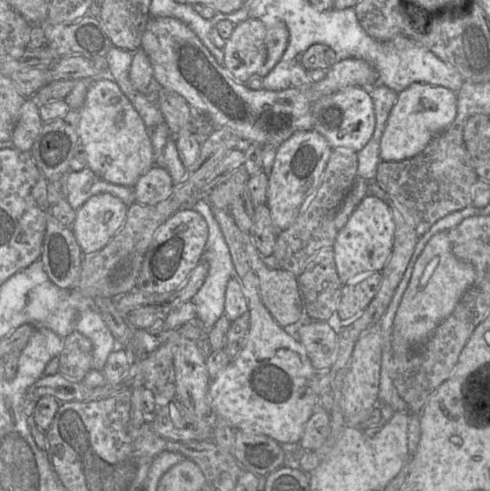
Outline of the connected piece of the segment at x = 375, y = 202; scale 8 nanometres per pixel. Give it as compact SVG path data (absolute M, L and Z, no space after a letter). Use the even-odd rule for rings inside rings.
M368 193L350 215L342 229L338 231L332 247L336 270L342 284L356 283L360 277L356 275L364 272L381 272L392 252L395 224L389 206L378 197Z

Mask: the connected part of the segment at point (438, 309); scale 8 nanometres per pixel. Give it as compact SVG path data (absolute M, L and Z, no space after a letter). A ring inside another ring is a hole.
M447 231L433 236L415 262L411 279L397 309L392 330L393 353L407 356L421 346L453 312L474 279L474 267L453 254Z

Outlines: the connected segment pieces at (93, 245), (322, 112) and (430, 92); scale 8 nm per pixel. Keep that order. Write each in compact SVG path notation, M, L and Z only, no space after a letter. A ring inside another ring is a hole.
M110 193L90 197L77 211L71 229L84 254L104 248L123 226L128 206Z
M349 86L312 105L313 129L320 133L331 148L349 148L360 151L370 140L375 128L374 106L370 95L362 87Z
M416 82L398 93L380 139L382 161L402 161L421 153L428 143L443 133L457 113L457 93L427 83Z

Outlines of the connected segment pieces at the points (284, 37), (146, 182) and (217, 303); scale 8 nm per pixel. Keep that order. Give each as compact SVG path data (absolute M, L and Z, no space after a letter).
M248 18L234 26L231 36L222 48L224 67L233 78L244 83L252 76L266 76L282 58L289 40L289 31L284 22L277 22L273 27L267 27L262 21Z
M154 165L138 179L132 189L136 202L155 205L170 196L173 186L169 172L165 168Z
M200 199L192 208L204 217L208 225L208 239L203 250L202 261L208 264L209 270L203 285L190 301L197 308L197 319L200 321L200 324L209 330L225 314L226 286L229 279L235 276L235 270L229 247L213 214L213 207L207 199Z

